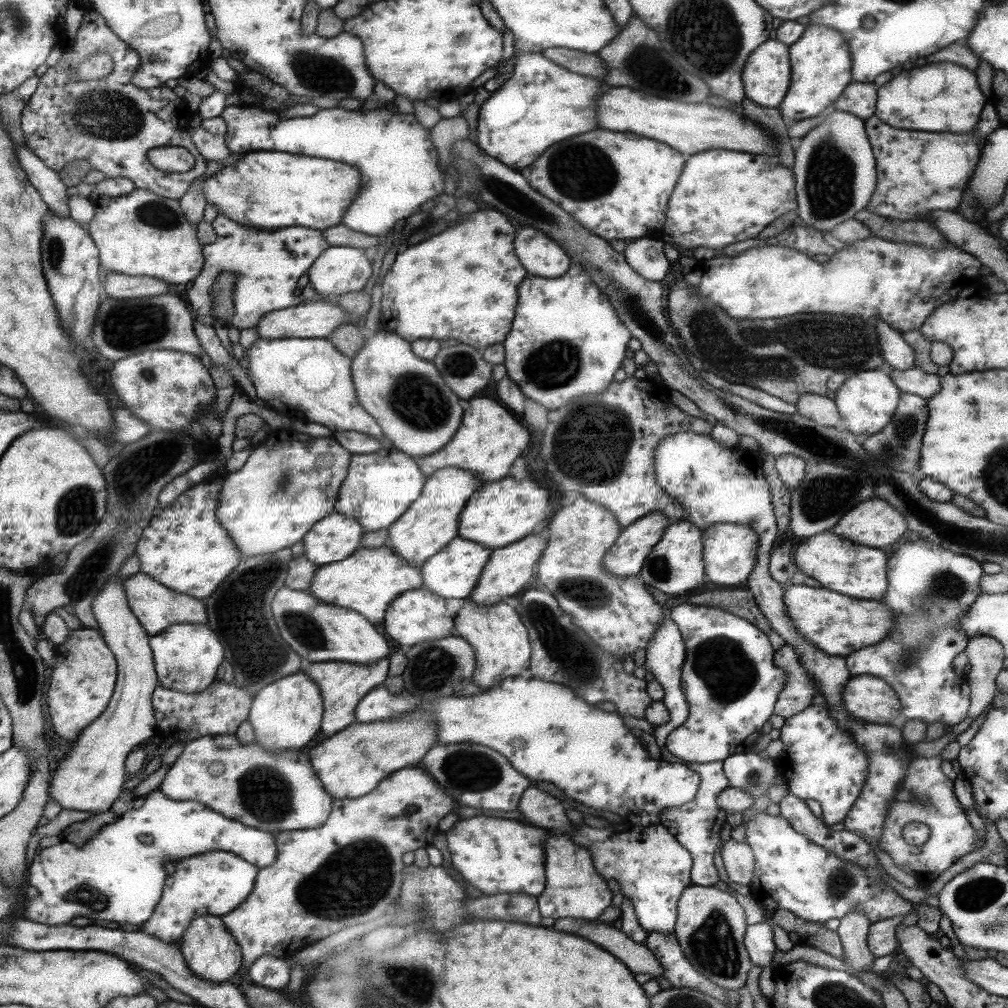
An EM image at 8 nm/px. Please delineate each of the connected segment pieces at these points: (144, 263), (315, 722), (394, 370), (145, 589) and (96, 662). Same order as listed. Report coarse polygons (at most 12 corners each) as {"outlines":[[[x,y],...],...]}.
{"outlines":[[[94,197],[107,272],[187,284],[204,246],[178,200]],[[305,671],[256,692],[255,742],[300,751],[324,720],[321,688]],[[384,331],[352,359],[357,398],[417,458],[464,422],[433,361]],[[144,572],[124,579],[130,609],[150,637],[206,624],[201,599]],[[100,630],[58,647],[52,729],[78,740],[109,709],[119,660]]]}

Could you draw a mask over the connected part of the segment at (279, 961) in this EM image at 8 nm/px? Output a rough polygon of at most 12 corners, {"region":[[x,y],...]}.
{"region":[[266,953],[245,976],[258,986],[287,988],[287,958]]}

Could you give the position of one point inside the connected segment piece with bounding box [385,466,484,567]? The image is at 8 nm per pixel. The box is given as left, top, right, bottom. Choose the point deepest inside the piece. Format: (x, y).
(430, 523)

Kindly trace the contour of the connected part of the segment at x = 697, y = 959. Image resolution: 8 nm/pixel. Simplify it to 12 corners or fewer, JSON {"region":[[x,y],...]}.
{"region":[[691,885],[677,904],[682,952],[731,991],[753,967],[744,910]]}

